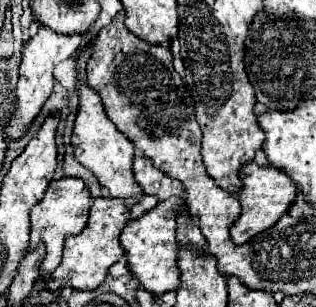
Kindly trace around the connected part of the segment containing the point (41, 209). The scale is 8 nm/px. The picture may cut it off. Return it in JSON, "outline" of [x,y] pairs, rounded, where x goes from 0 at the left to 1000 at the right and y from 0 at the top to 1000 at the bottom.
{"outline":[[[199,573],[155,599],[136,651],[98,684],[98,795],[117,801],[123,788],[142,788],[149,801],[149,827],[130,853],[130,906],[155,899],[187,866],[206,769],[250,762],[275,736],[282,671],[288,671],[288,625],[275,619],[269,593],[237,573]]]}

